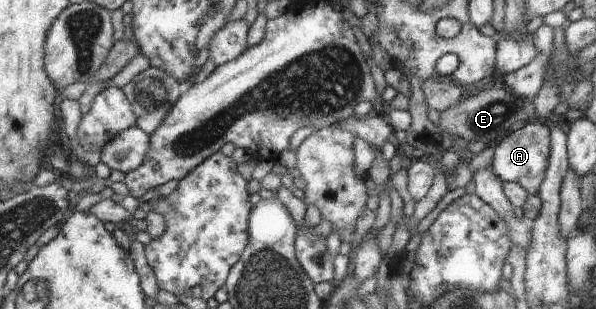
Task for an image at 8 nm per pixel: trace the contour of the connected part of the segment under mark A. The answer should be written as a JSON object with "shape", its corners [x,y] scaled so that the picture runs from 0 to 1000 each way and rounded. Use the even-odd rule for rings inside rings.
{"shape":[[[903,392],[884,401],[866,424],[846,437],[846,447],[831,476],[824,547],[846,589],[867,589],[881,608],[886,631],[903,631],[911,592],[919,515],[924,489],[923,417]]]}

